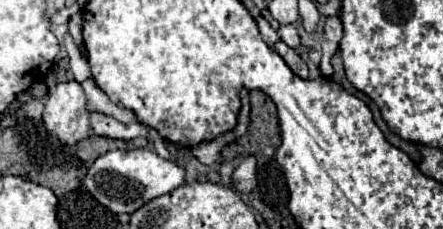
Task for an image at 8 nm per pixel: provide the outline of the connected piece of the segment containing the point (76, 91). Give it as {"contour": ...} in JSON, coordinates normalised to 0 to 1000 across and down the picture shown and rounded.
{"contour":[[[174,354],[129,362],[97,485],[102,555],[147,633],[201,598],[201,485],[192,476],[192,406]]]}

